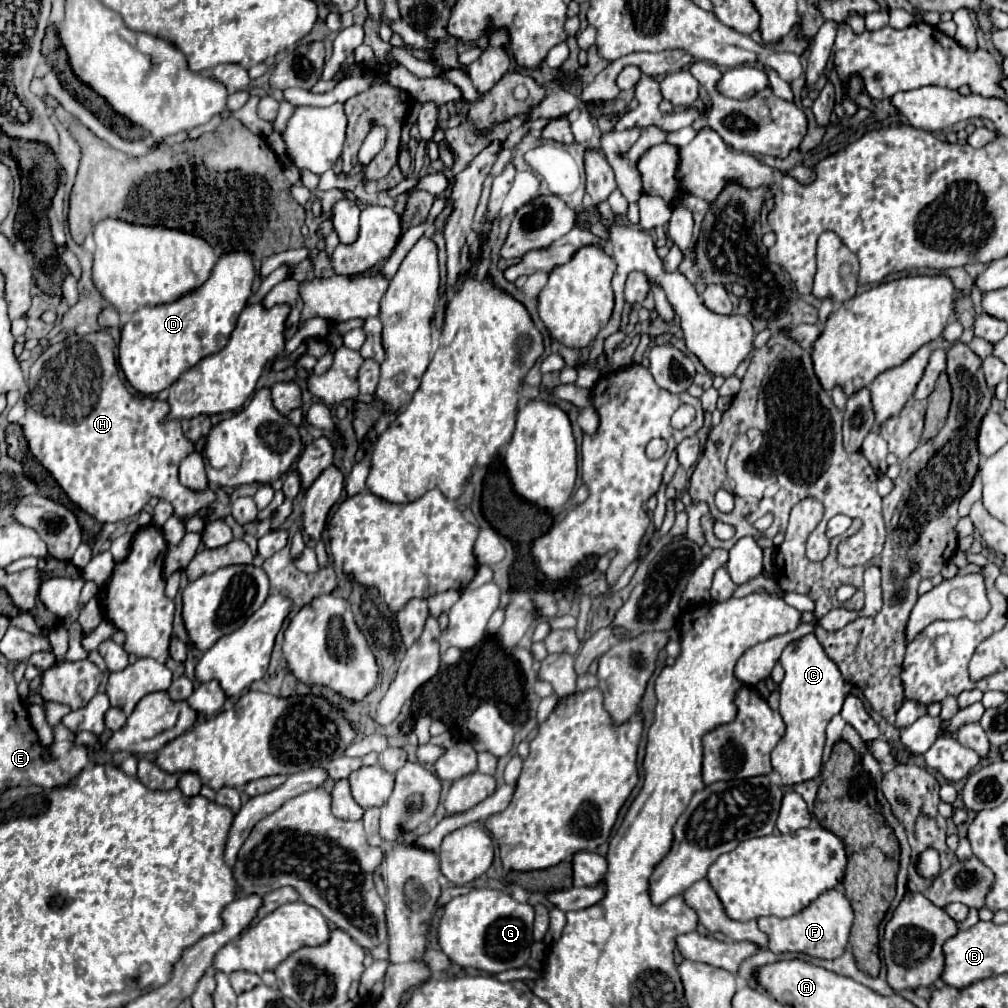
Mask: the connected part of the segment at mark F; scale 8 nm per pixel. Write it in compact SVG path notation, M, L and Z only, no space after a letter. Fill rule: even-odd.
M833 888L831 892L823 892L815 904L807 906L803 912L789 916L789 918L777 918L777 916L763 916L757 920L759 928L769 934L769 950L773 954L783 952L803 952L815 958L833 960L843 956L849 944L849 932L853 926L853 908L843 894L843 890Z

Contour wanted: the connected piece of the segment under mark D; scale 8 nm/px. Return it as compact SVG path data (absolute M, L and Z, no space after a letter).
M231 250L217 260L211 276L199 288L183 294L175 302L139 308L123 326L119 342L119 364L129 384L145 396L155 396L167 390L199 360L223 350L241 310L253 294L251 284L255 274L251 252Z

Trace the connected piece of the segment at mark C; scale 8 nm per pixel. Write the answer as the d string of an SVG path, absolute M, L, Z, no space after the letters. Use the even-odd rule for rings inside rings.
M807 634L801 640L791 642L783 650L779 662L785 668L785 678L779 684L779 712L787 730L783 740L775 746L771 754L771 766L773 772L781 776L779 780L783 786L795 786L805 780L813 780L821 774L825 752L825 728L829 720L841 712L847 694L847 682L841 676L837 664L825 654L815 634Z

